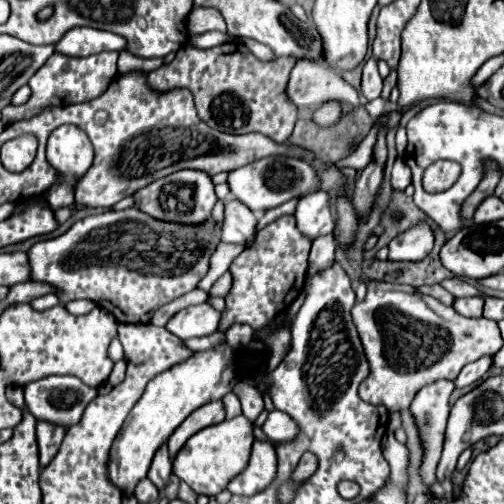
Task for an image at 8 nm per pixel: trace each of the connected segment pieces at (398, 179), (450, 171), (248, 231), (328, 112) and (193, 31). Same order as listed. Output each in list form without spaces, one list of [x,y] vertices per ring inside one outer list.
[[[398,157],[394,167],[392,167],[392,175],[390,175],[390,185],[394,191],[404,191],[408,185],[410,185],[412,177],[410,177],[410,171],[408,171],[408,165]]]
[[[440,161],[440,163],[432,163],[422,177],[424,189],[428,193],[440,193],[444,189],[450,187],[452,181],[456,181],[460,175],[460,165],[452,163],[452,161]]]
[[[232,199],[224,207],[224,223],[222,223],[222,241],[224,243],[246,243],[250,245],[254,239],[256,217],[244,207],[240,201]]]
[[[324,103],[314,111],[314,123],[320,127],[332,127],[340,119],[340,103]]]
[[[196,7],[188,15],[188,29],[190,35],[200,35],[206,31],[226,31],[226,23],[216,9]]]

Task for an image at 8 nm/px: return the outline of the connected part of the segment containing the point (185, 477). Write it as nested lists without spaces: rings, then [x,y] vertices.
[[[244,415],[224,419],[214,427],[204,427],[196,431],[196,435],[192,435],[192,439],[188,439],[182,451],[176,453],[176,457],[172,459],[172,471],[180,481],[188,483],[198,495],[218,495],[222,489],[226,489],[228,481],[246,467],[250,459],[252,439],[252,423],[244,419]]]

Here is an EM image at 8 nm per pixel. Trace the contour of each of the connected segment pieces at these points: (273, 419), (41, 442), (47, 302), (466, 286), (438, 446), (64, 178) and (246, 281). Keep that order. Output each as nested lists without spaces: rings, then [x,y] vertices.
[[[276,409],[268,413],[268,419],[264,421],[262,431],[270,441],[290,441],[298,435],[296,423],[286,413]]]
[[[36,423],[36,439],[38,439],[38,449],[40,449],[40,465],[46,467],[54,455],[60,449],[60,443],[64,439],[64,427],[54,427],[54,423]]]
[[[48,293],[48,295],[42,295],[42,297],[34,299],[30,305],[32,305],[34,309],[38,309],[38,311],[44,311],[44,309],[54,307],[54,305],[58,305],[58,303],[60,303],[60,301],[58,301],[58,297],[56,297],[54,293]]]
[[[452,277],[452,279],[444,279],[444,283],[440,283],[444,289],[448,289],[454,297],[470,297],[470,295],[482,295],[474,285],[462,281],[460,277]]]
[[[442,379],[442,381],[436,381],[436,383],[426,385],[420,393],[416,393],[414,401],[410,403],[410,413],[412,413],[414,421],[416,421],[418,435],[420,435],[422,449],[424,449],[424,457],[422,457],[422,465],[420,465],[420,477],[422,477],[422,483],[424,483],[428,489],[432,487],[432,483],[436,483],[436,465],[438,465],[438,461],[440,461],[440,453],[442,453],[444,429],[446,429],[448,411],[450,411],[448,399],[450,399],[452,389],[454,389],[454,383]]]
[[[62,125],[62,127],[58,127],[58,129],[50,135],[50,139],[48,139],[46,159],[48,159],[48,163],[56,169],[56,173],[60,175],[58,183],[52,185],[52,187],[46,191],[46,201],[48,201],[48,205],[56,211],[56,209],[62,209],[62,207],[68,207],[68,205],[74,203],[72,189],[76,187],[78,179],[86,173],[86,169],[92,165],[92,159],[94,159],[92,143],[90,143],[88,135],[86,135],[84,131],[80,131],[78,127],[74,127],[74,125]]]
[[[282,215],[268,223],[256,235],[254,243],[230,263],[232,287],[224,297],[226,309],[222,311],[218,331],[224,333],[232,323],[248,323],[254,331],[260,331],[276,315],[284,313],[304,287],[310,245],[312,239],[298,231],[294,215]]]

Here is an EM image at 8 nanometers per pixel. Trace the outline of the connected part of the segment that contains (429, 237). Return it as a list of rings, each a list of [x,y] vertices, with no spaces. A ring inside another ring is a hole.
[[[426,223],[416,225],[414,229],[394,237],[388,245],[390,261],[422,261],[434,245],[432,229]]]

